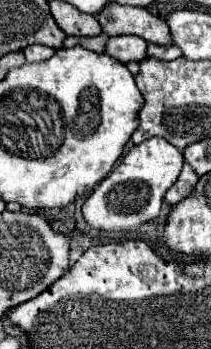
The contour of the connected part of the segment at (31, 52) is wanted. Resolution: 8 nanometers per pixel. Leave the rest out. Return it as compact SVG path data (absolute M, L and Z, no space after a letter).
M30 45L24 49L24 55L26 55L26 61L28 63L40 63L40 61L46 61L54 55L56 51L52 47L46 47L46 45Z

